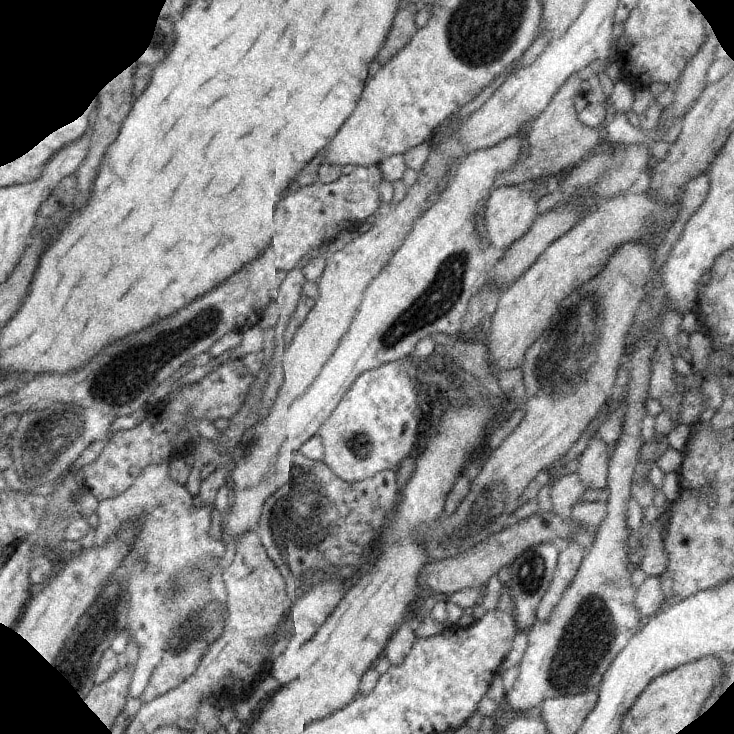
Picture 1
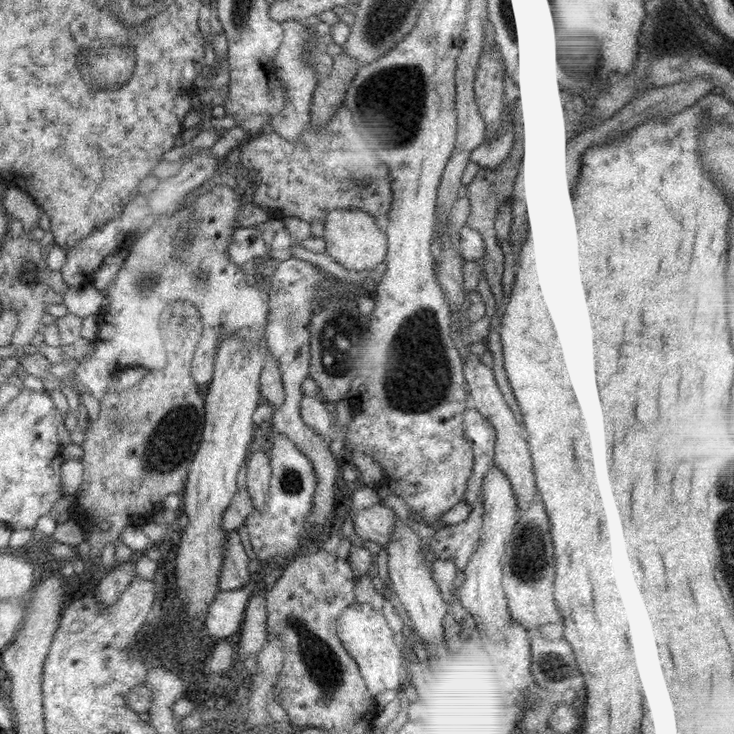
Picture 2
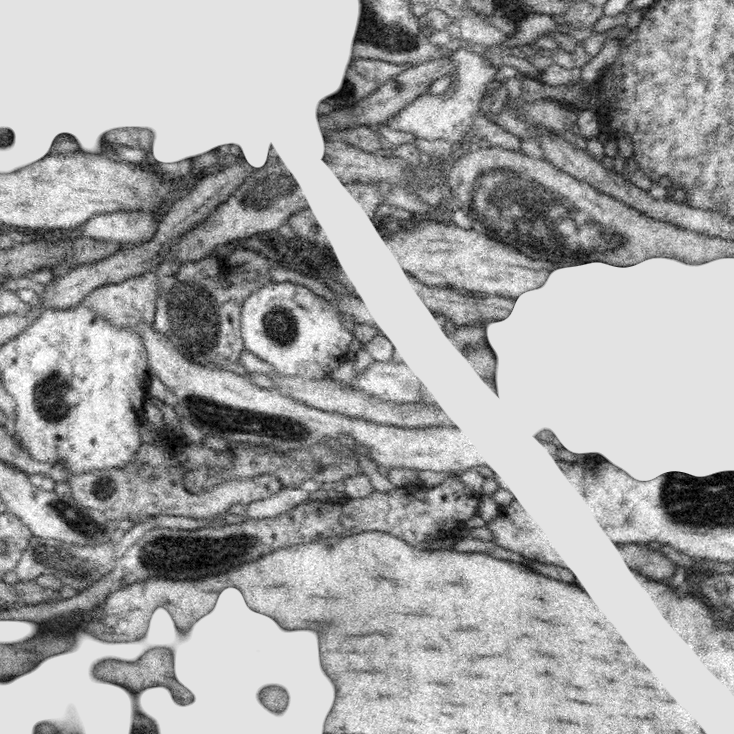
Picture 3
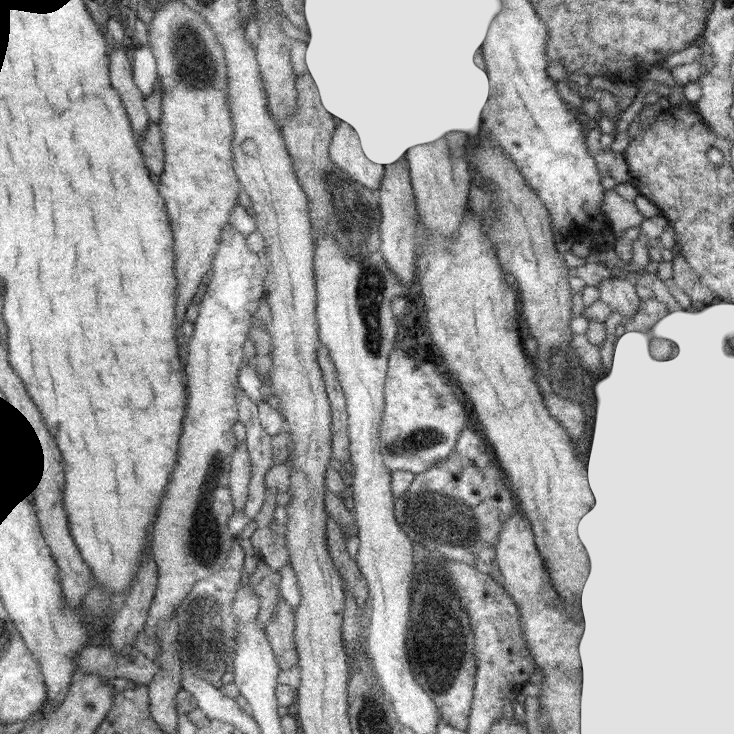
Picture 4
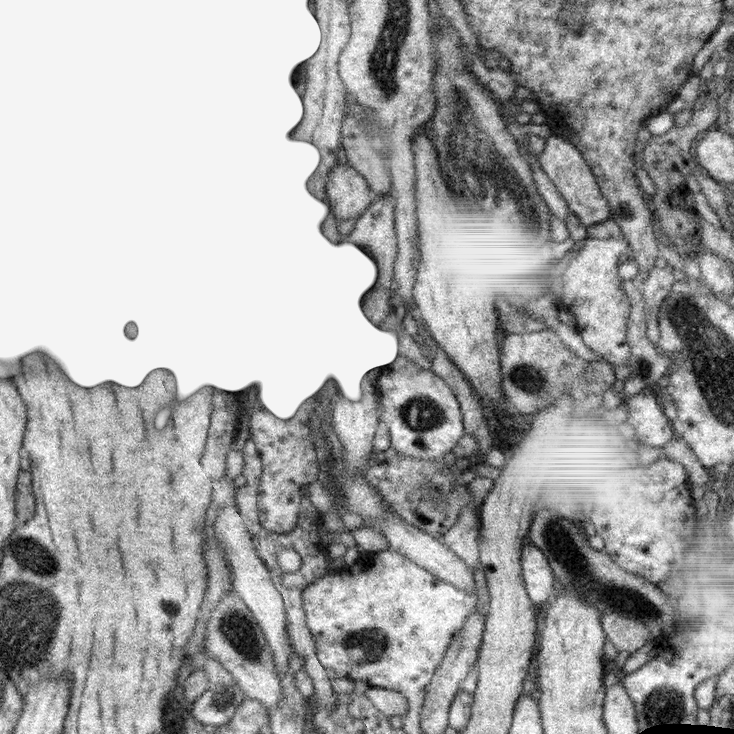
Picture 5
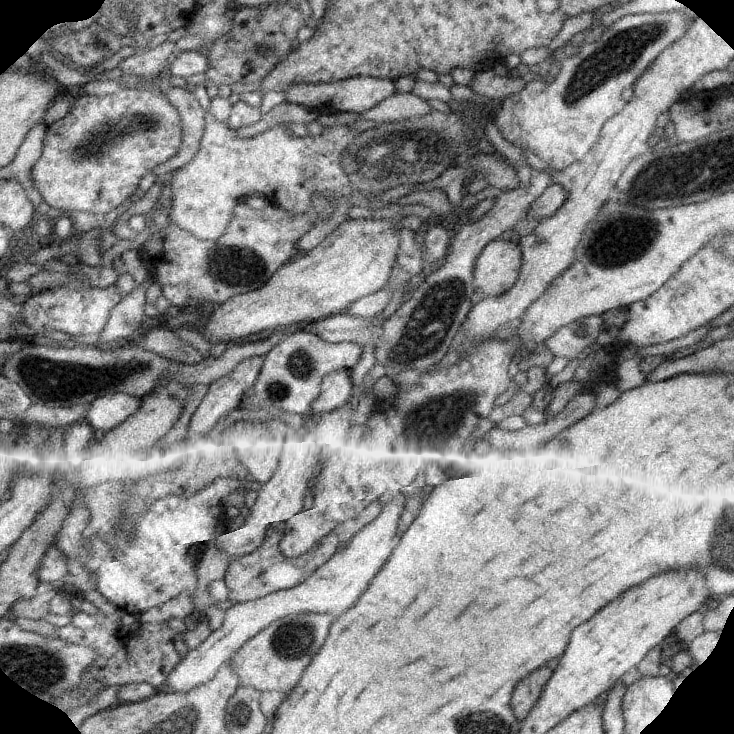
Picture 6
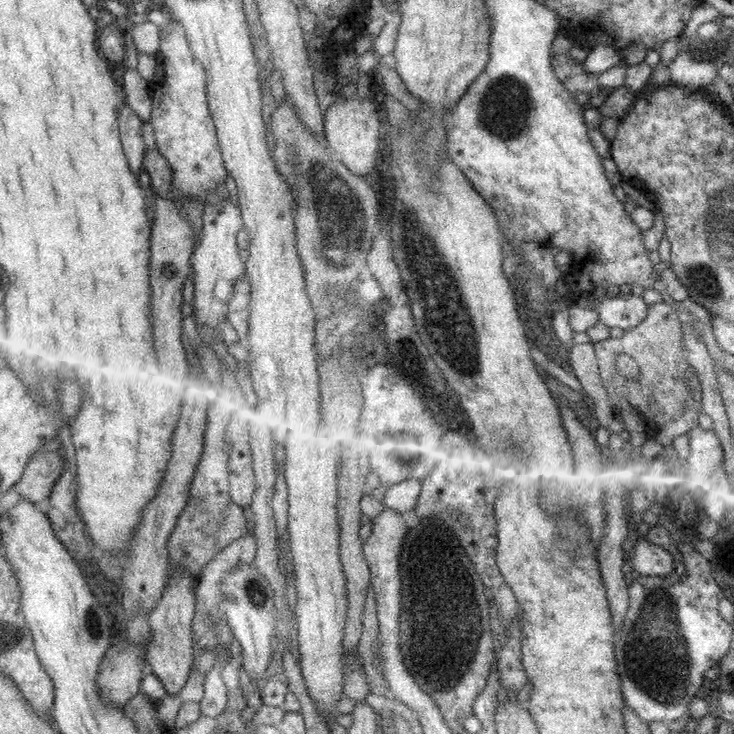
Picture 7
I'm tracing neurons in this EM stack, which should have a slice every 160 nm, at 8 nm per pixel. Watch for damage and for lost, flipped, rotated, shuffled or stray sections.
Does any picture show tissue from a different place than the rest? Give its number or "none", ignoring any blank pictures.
none

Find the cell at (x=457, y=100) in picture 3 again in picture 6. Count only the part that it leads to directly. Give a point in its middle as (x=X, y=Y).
(x=227, y=168)

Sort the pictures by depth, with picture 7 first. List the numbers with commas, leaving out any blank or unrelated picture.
7, 4, 1, 3, 5, 6, 2

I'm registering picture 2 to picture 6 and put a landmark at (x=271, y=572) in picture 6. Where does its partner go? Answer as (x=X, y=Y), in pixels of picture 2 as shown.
(x=461, y=552)

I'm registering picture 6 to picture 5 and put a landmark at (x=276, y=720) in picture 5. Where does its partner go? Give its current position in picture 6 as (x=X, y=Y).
(x=191, y=690)

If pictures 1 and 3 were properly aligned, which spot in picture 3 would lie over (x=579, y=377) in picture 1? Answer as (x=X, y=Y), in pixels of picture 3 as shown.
(x=513, y=188)

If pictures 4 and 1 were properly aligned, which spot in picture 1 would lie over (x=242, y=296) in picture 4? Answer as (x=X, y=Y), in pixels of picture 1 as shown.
(x=339, y=211)

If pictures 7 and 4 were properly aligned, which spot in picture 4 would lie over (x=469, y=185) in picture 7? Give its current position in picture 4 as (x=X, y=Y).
(x=478, y=187)

